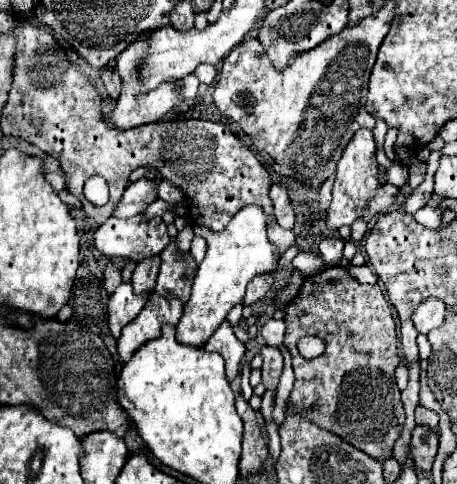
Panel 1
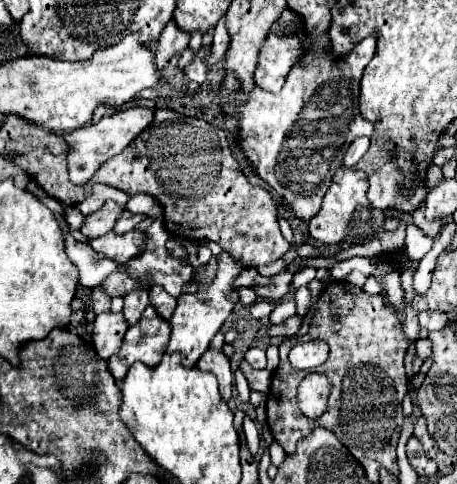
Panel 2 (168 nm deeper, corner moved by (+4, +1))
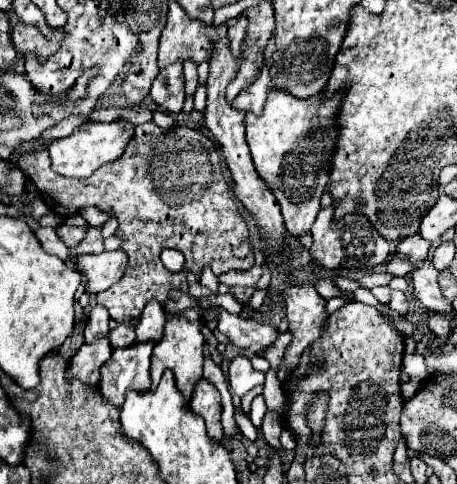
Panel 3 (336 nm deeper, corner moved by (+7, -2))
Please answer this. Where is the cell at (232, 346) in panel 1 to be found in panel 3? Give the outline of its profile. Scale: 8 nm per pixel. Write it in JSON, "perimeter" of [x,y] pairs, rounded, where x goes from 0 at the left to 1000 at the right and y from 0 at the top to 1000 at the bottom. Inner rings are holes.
{"perimeter":[[[449,781],[435,785],[431,793],[431,806],[422,814],[422,826],[418,826],[418,847],[440,860],[449,868],[449,880],[453,880],[453,897],[462,909],[470,909],[475,917],[488,913],[488,893],[484,893],[484,822],[479,822],[479,810],[475,802],[453,789]]]}

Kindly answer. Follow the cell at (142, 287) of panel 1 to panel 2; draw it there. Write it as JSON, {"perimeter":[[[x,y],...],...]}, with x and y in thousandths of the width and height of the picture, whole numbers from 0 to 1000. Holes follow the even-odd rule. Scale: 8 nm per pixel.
{"perimeter":[[[293,597],[289,605],[280,605],[271,614],[271,655],[280,663],[280,671],[293,671],[302,659],[306,659],[306,647],[315,643],[315,634],[328,626],[328,614],[324,614],[324,597]]]}

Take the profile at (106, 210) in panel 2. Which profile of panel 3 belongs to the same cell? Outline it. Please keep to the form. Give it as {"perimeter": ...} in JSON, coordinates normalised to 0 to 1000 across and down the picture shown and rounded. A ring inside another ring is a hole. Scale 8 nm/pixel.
{"perimeter":[[[138,463],[138,467],[129,467],[125,471],[125,488],[155,512],[155,508],[168,508],[182,492],[186,492],[186,479],[190,479],[190,471],[160,471],[160,467],[147,467],[147,463]]]}

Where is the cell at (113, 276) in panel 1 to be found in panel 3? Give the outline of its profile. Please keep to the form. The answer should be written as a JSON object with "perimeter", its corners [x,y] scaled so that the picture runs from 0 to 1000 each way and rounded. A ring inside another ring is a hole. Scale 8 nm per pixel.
{"perimeter":[[[208,632],[204,640],[199,640],[199,649],[195,649],[195,657],[190,657],[190,674],[186,674],[186,707],[195,711],[204,711],[208,702],[212,702],[212,694],[217,694],[217,686],[225,686],[225,694],[230,690],[239,690],[239,645],[234,645],[234,636],[230,632]]]}

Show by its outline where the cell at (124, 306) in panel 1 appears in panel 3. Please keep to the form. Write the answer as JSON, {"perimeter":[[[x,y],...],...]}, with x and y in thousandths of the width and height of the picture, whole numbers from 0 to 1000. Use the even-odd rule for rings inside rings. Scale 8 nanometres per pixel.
{"perimeter":[[[217,698],[208,711],[182,711],[173,727],[151,744],[151,760],[142,769],[147,785],[177,785],[190,798],[212,798],[217,789],[217,760],[239,744],[247,719],[234,698]]]}

